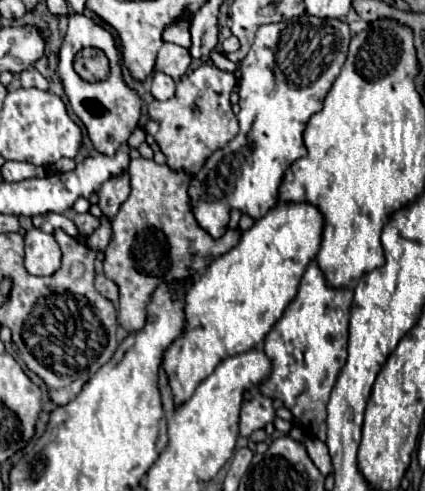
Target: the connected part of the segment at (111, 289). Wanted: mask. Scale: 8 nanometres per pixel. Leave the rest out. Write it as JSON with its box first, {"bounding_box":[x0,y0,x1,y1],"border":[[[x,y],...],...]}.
{"bounding_box":[95,274,119,304],"border":[[[99,274],[99,276],[95,278],[95,288],[97,288],[97,292],[99,292],[101,296],[105,296],[105,298],[107,298],[107,300],[111,300],[113,304],[117,304],[119,290],[117,290],[117,284],[115,284],[113,280],[109,280],[107,276]]]}

